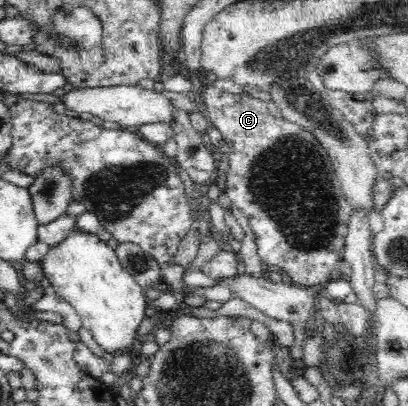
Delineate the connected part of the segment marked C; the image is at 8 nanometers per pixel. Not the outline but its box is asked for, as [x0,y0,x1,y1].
[199,84,353,286]

